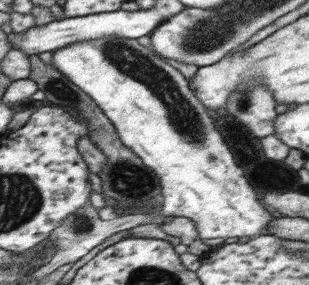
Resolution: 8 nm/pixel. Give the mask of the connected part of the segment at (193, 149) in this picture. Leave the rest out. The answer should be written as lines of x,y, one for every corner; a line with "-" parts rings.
101,37
55,49
51,64
97,103
116,128
119,140
155,173
162,187
161,214
191,219
202,241
228,242
241,237
251,240
270,235
273,215
259,202
255,189
245,177
246,171
236,164
211,116
191,91
189,81
173,65
139,44
137,39
127,37

